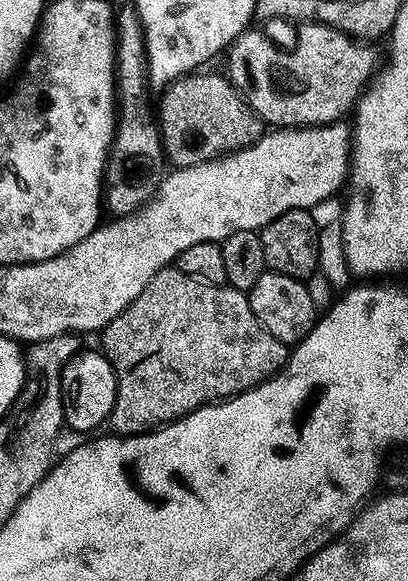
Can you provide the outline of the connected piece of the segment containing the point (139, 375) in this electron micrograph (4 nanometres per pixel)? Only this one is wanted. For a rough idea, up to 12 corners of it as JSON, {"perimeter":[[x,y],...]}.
{"perimeter":[[175,266],[103,329],[140,436],[283,368],[248,292]]}

